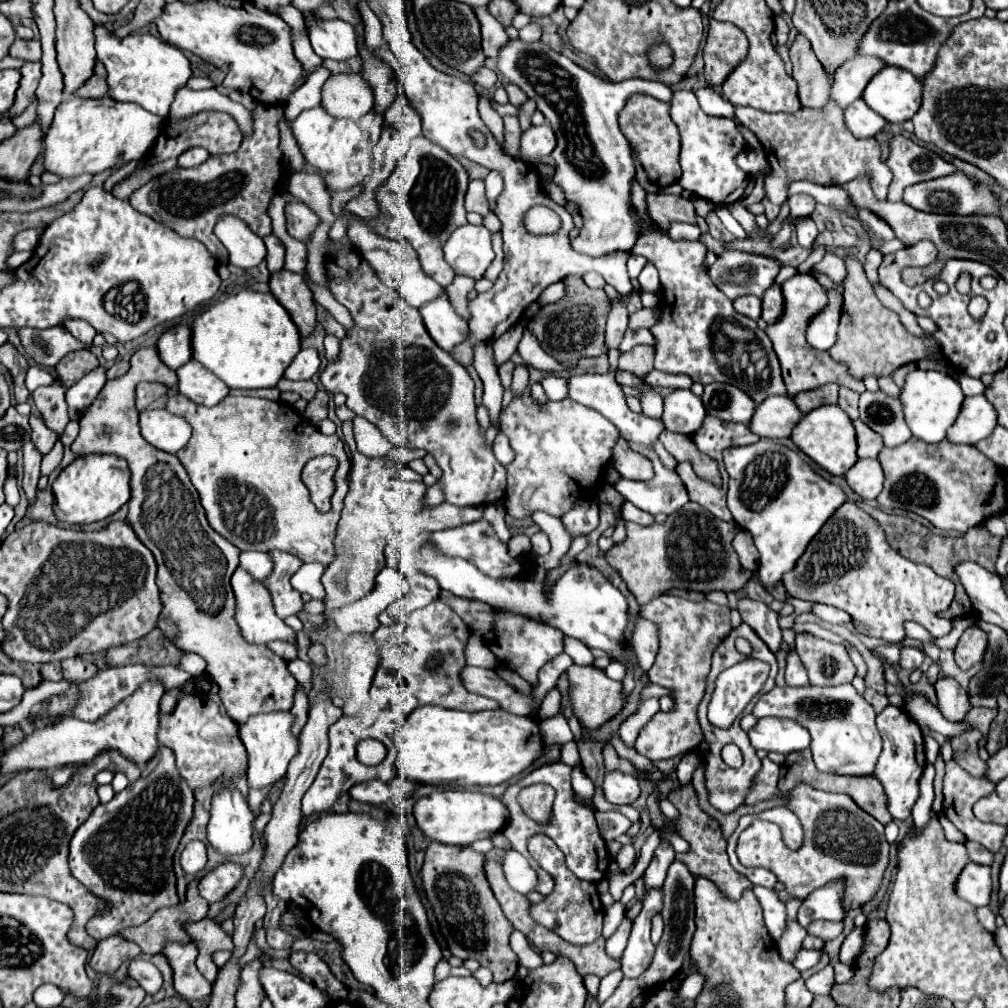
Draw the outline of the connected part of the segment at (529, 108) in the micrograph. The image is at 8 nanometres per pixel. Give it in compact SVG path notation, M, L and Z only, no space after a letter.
M529 99L524 105L521 106L518 120L520 126L522 126L522 130L528 130L528 128L532 126L531 117L535 110L536 103L532 99Z

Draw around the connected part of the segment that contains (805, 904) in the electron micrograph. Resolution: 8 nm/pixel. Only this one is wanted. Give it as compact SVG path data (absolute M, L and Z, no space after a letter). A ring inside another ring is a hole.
M834 880L826 886L814 890L806 900L802 900L802 906L798 910L796 922L802 928L808 928L814 920L842 920L844 914L844 882Z

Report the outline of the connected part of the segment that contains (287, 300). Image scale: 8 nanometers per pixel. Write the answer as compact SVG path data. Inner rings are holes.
M278 270L270 274L270 290L274 298L290 312L302 336L308 336L316 324L316 306L302 274Z

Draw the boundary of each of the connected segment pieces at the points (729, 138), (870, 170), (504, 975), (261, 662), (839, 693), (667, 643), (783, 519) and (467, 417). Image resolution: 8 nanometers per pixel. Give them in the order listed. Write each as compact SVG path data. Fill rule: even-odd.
M678 90L672 98L672 120L680 128L682 138L682 152L680 152L680 166L682 178L680 186L700 198L706 198L716 204L732 204L740 200L740 190L750 182L750 176L738 168L736 156L746 152L750 146L740 134L738 126L730 118L716 118L702 112L698 98L692 90Z
M828 100L822 110L800 108L796 114L770 114L746 106L736 106L734 114L746 128L756 132L756 138L760 138L760 144L766 152L770 174L764 178L764 192L772 204L780 206L782 202L786 202L788 186L798 180L808 180L822 186L840 186L860 176L866 176L870 180L870 186L878 200L886 200L892 172L882 160L878 140L858 140L856 136L852 136L844 122L844 110L834 100Z
M430 842L426 848L424 866L420 870L426 896L440 922L440 930L448 940L450 952L462 960L474 958L494 974L494 982L506 982L516 974L518 960L510 948L510 934L514 926L504 916L498 900L494 898L484 874L484 854L474 852L470 846L448 846Z
M146 346L140 348L132 354L130 358L130 370L124 374L120 380L110 380L94 400L94 404L88 408L88 412L80 420L80 434L72 442L72 450L78 456L84 454L116 454L128 460L130 472L132 472L132 498L128 502L130 512L128 512L128 522L132 522L132 528L138 532L140 540L144 540L144 546L154 554L156 564L158 564L158 576L156 584L160 588L160 598L162 598L162 614L158 620L160 630L174 642L180 644L180 648L188 648L190 652L200 654L204 660L208 660L208 676L220 686L220 698L226 708L226 714L236 722L244 724L250 716L262 714L262 712L276 712L276 710L290 710L294 704L294 692L296 692L296 680L286 668L286 660L276 656L268 646L264 644L250 644L242 638L240 626L234 620L236 612L236 598L230 588L230 576L238 566L238 556L240 550L228 540L224 540L220 534L212 532L210 524L206 522L204 508L200 506L200 498L196 488L192 488L188 474L182 466L182 462L174 454L160 452L152 448L140 434L138 426L138 412L134 406L134 388L138 382L144 380L156 380L164 384L166 388L174 390L178 386L178 376L174 370L170 370L158 356L156 346ZM196 602L220 602L218 612L202 612L196 608Z
M854 686L840 688L774 688L764 694L756 704L756 718L764 716L784 716L800 720L812 736L812 756L820 772L832 772L842 776L872 776L878 756L882 752L882 738L876 728L874 708L854 690Z
M658 596L640 608L640 616L660 626L660 650L654 666L648 672L650 682L674 690L672 698L676 708L672 712L658 712L640 730L634 744L636 752L650 758L674 758L686 754L700 744L700 726L696 720L696 704L700 704L706 688L706 676L710 672L710 660L716 644L724 640L730 628L730 608L712 602L690 602L678 596Z
M760 438L756 444L726 448L722 452L728 470L728 508L744 530L748 530L760 552L762 584L778 584L782 574L796 564L808 542L818 534L824 522L848 500L844 490L820 474L794 450Z
M344 250L330 258L326 262L326 278L334 298L350 310L356 326L340 342L340 360L336 364L328 364L322 372L320 380L324 388L332 394L342 392L346 396L346 406L354 414L376 424L394 446L422 448L432 454L444 470L440 482L446 494L446 502L456 506L476 506L502 500L506 488L506 468L494 458L492 444L488 444L486 436L480 432L474 402L474 380L466 368L456 364L448 352L436 346L436 342L426 332L420 312L404 304L404 300L400 300L392 288L384 286L372 266L358 252ZM454 418L458 426L450 430L450 422Z

